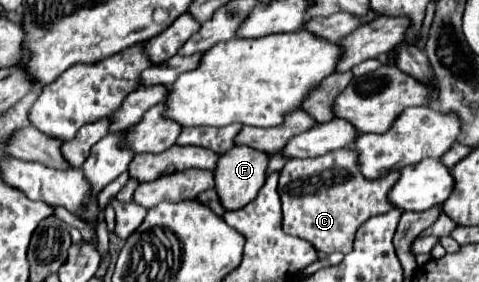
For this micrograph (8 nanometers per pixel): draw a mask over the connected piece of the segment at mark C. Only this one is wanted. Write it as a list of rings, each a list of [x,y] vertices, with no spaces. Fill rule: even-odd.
[[[341,148],[317,158],[287,160],[279,172],[279,196],[283,204],[285,234],[307,240],[323,254],[347,254],[353,248],[355,230],[367,218],[383,214],[393,206],[387,202],[387,190],[397,182],[399,172],[391,172],[379,180],[367,180],[355,168],[355,150]]]

